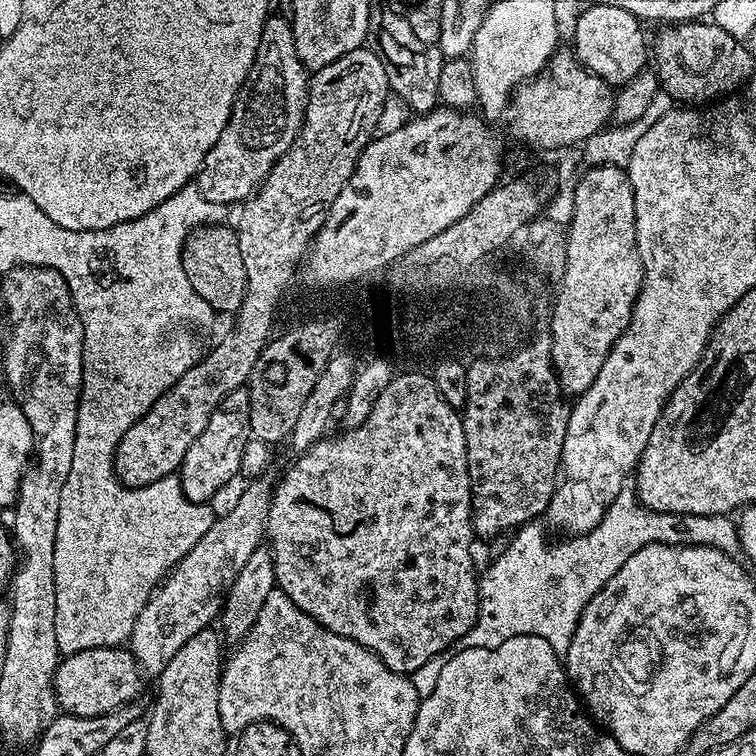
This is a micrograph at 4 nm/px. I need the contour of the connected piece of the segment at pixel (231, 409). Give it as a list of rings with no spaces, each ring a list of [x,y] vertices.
[[[241,386],[214,410],[210,422],[206,422],[206,430],[194,438],[194,446],[186,450],[186,458],[180,464],[178,475],[180,485],[195,504],[206,504],[215,501],[215,496],[231,482],[240,476],[240,463],[244,444],[250,439],[248,419],[250,418],[250,392],[247,387]]]

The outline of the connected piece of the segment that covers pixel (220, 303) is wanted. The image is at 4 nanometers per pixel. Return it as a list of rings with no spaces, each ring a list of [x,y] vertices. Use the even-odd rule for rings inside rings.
[[[206,224],[196,228],[186,238],[182,250],[182,266],[190,286],[211,306],[213,313],[239,313],[244,292],[248,289],[246,266],[242,266],[242,250],[238,250],[235,227],[223,224]]]

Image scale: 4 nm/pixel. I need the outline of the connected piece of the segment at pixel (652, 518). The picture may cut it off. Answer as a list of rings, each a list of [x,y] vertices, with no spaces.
[[[625,486],[614,498],[614,502],[606,510],[602,522],[594,526],[581,536],[564,538],[561,544],[553,548],[544,545],[545,525],[540,522],[529,522],[523,528],[517,529],[508,549],[489,566],[483,569],[480,581],[480,613],[476,624],[465,636],[456,641],[454,648],[456,652],[470,650],[471,648],[497,648],[515,636],[541,636],[554,646],[554,650],[561,654],[567,653],[576,624],[583,614],[585,606],[622,570],[622,562],[630,558],[630,554],[638,554],[651,544],[675,544],[677,546],[691,546],[704,544],[708,548],[721,548],[723,552],[731,553],[737,547],[738,537],[736,534],[737,521],[731,515],[726,516],[683,516],[682,514],[670,514],[669,512],[655,512],[645,508],[631,487]]]

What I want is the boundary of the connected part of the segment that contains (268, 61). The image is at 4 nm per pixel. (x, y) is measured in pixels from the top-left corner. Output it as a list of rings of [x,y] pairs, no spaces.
[[[269,15],[262,26],[256,65],[236,96],[226,130],[222,130],[218,142],[214,142],[206,154],[204,165],[194,181],[210,202],[236,206],[259,188],[274,162],[286,154],[300,133],[308,101],[309,79],[309,73],[298,58],[298,50],[294,50],[290,21]]]

